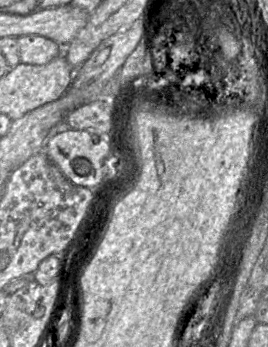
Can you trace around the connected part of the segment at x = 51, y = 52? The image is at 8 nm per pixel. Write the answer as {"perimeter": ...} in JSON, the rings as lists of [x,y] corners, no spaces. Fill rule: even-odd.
{"perimeter":[[[25,35],[18,39],[20,62],[44,65],[63,54],[64,49],[55,41],[41,35]]]}

